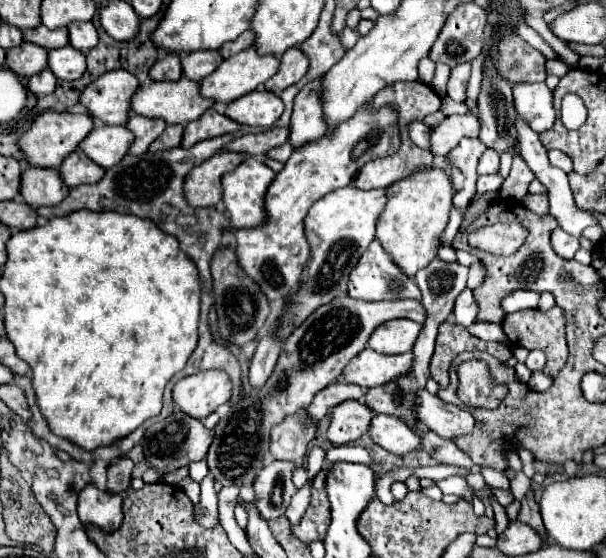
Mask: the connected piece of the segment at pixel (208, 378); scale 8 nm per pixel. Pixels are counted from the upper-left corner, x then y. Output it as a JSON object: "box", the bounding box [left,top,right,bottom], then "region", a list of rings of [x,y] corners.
{"box":[174,370,232,418],"region":[[[202,370],[174,386],[174,402],[192,418],[206,418],[232,396],[230,376],[222,370]]]}

